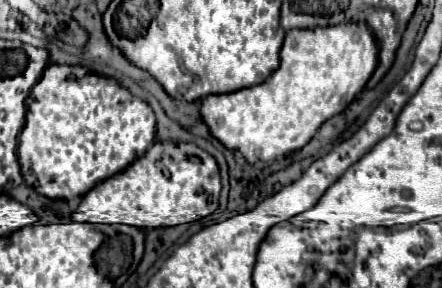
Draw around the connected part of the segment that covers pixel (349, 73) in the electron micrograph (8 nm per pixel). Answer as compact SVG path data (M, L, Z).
M364 22L320 30L288 30L280 68L258 86L202 100L202 122L228 150L238 150L248 164L270 162L304 148L316 130L340 114L360 94L376 70L378 46Z

